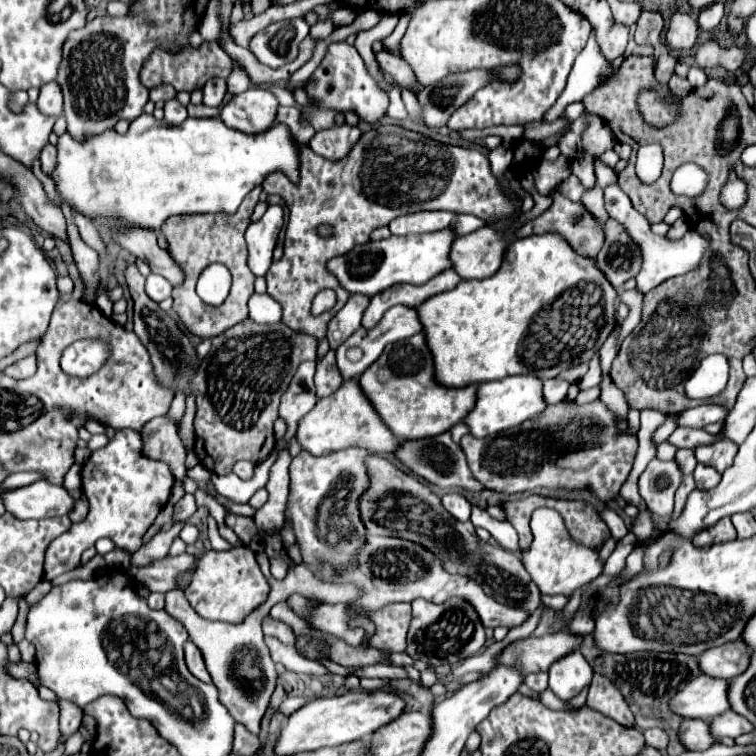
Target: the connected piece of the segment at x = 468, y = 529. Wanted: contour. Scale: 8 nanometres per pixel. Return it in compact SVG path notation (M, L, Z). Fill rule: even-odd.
M371 455L365 463L369 467L371 487L361 497L361 515L371 535L409 539L433 551L433 555L437 555L441 563L445 563L445 569L457 575L477 579L477 585L481 585L481 589L487 595L491 595L495 601L503 605L521 607L531 613L541 605L539 589L529 579L529 573L525 571L521 559L515 553L477 539L471 521L461 523L453 519L441 505L439 495L433 493L429 485L397 469L391 461L383 459L381 455Z

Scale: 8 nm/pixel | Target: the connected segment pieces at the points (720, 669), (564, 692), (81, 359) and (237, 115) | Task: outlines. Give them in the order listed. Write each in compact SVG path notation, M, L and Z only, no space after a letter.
M731 641L721 647L703 651L697 659L703 675L729 681L749 667L749 655L751 649L743 641Z
M577 649L549 667L549 689L559 699L567 701L575 697L583 687L587 687L591 683L591 677L593 669Z
M84 339L74 342L62 353L61 368L73 377L89 377L101 365L107 363L111 355L107 341L103 339Z
M247 89L231 97L221 109L221 119L227 127L235 127L241 133L263 133L277 125L279 101L273 93L261 89Z

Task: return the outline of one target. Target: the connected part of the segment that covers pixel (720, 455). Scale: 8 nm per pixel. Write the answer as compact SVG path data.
M721 437L711 445L699 445L695 451L695 457L699 463L715 467L719 473L723 473L727 467L731 467L731 463L737 455L737 449L739 449L737 443Z

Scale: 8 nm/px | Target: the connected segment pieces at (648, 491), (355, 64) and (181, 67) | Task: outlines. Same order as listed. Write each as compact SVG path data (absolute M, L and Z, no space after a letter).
M653 459L639 477L639 493L647 503L647 509L659 517L671 515L673 497L681 485L683 473L677 461Z
M345 41L331 43L327 47L327 53L325 53L321 65L309 77L305 93L309 97L309 105L305 107L305 111L301 111L303 125L309 125L307 109L331 109L331 111L339 111L339 113L353 111L355 115L359 115L359 123L367 123L367 125L375 125L387 117L387 107L389 107L387 93L371 77L371 73L367 71L367 65L363 63L361 55L357 53L357 49Z
M205 41L199 49L187 45L179 53L169 53L165 49L153 51L153 55L147 59L147 63L141 69L141 83L147 89L155 89L159 85L173 85L175 91L187 91L187 93L191 93L195 89L203 89L203 85L209 79L215 79L215 77L227 79L229 73L231 73L231 69L233 69L233 63L231 63L229 55L215 41L211 41L211 43Z

